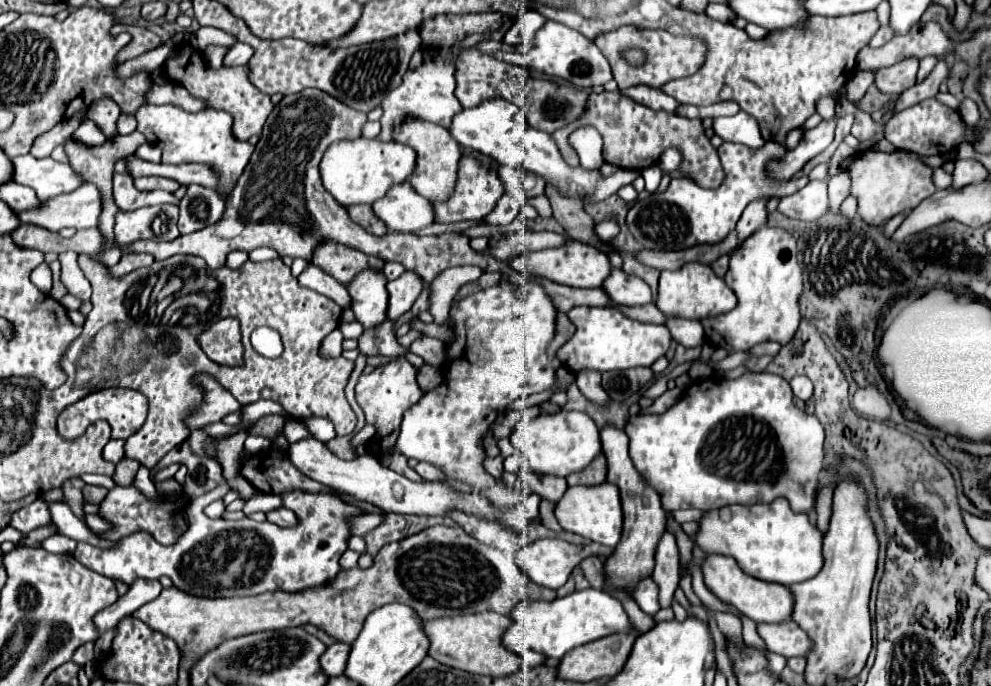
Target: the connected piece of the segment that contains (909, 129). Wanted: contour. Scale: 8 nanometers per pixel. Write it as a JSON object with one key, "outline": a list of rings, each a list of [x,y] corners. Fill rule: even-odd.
{"outline":[[[935,98],[923,100],[923,102],[911,106],[907,110],[901,110],[901,112],[893,114],[891,116],[891,122],[887,122],[885,138],[889,142],[893,142],[901,150],[911,150],[911,152],[925,154],[925,156],[947,154],[961,140],[971,140],[973,142],[971,128],[961,120],[959,112],[957,110],[951,110],[951,108],[943,106],[943,104],[939,104]]]}

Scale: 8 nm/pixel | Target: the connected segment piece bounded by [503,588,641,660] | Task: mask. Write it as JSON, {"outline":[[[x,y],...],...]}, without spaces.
{"outline":[[[585,588],[585,590],[575,590],[573,594],[567,594],[563,598],[555,598],[553,602],[527,602],[523,600],[519,606],[515,606],[515,612],[511,612],[513,624],[511,628],[503,634],[503,644],[505,648],[521,654],[525,646],[529,646],[535,652],[545,654],[547,658],[561,660],[567,652],[573,648],[599,640],[609,634],[641,634],[627,612],[623,610],[621,602],[613,596],[609,596],[605,590],[597,588]]]}

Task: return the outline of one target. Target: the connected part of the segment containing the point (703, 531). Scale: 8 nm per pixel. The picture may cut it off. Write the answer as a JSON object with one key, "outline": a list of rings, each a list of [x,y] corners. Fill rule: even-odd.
{"outline":[[[779,498],[759,508],[735,506],[729,510],[731,520],[727,522],[719,518],[719,510],[711,510],[701,518],[695,540],[707,554],[731,556],[749,576],[783,586],[793,586],[801,578],[813,578],[823,568],[823,532],[807,516],[793,512],[787,500]]]}

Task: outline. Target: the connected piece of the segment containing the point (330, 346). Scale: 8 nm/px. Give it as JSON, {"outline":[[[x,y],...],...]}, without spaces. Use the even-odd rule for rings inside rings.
{"outline":[[[335,328],[321,344],[321,356],[327,356],[327,358],[337,358],[341,356],[341,342],[343,342],[343,334],[339,328]]]}

